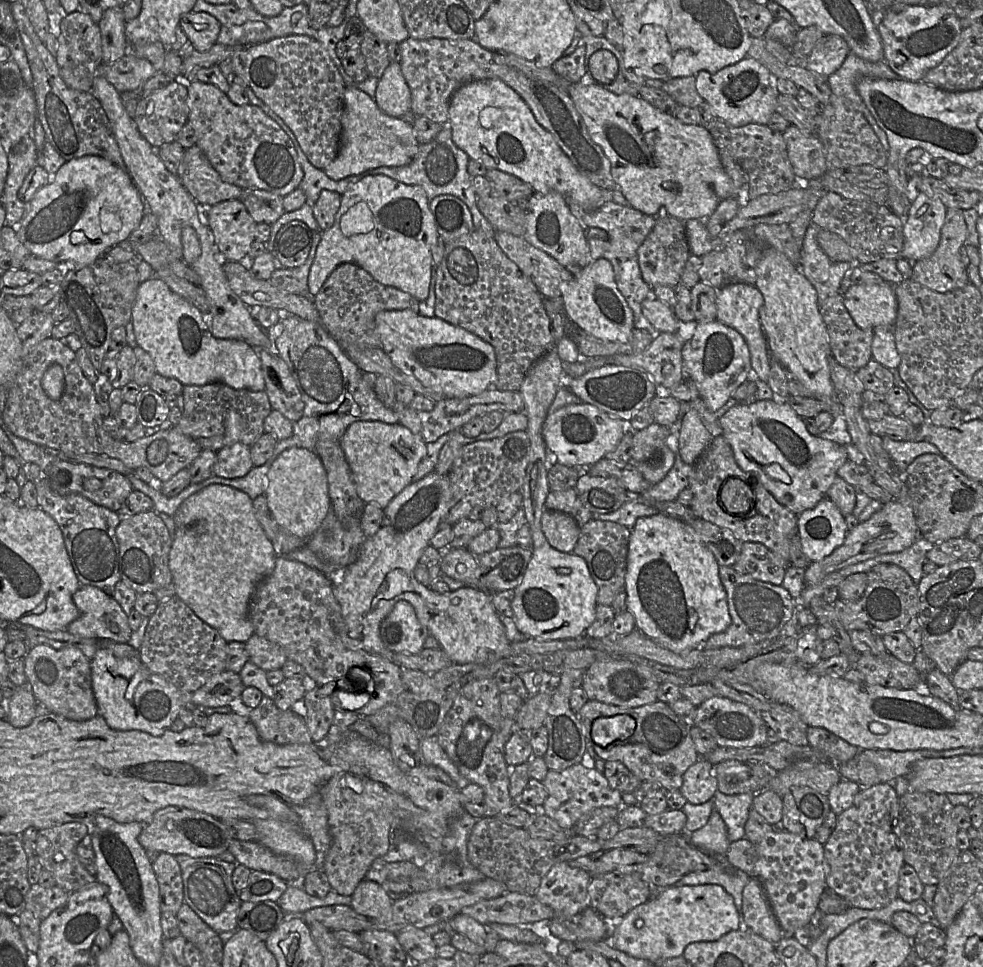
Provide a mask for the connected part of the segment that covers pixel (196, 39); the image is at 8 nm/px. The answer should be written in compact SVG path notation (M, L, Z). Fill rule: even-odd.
M192 11L182 15L179 26L199 52L206 52L217 43L221 29L220 22L214 16Z

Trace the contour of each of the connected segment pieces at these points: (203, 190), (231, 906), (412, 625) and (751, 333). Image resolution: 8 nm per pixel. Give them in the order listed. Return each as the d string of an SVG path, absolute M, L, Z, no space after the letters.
M197 145L185 149L177 176L193 199L203 207L211 207L224 200L239 199L243 190L226 182Z
M184 854L176 855L175 859L182 873L184 902L225 942L239 929L237 915L242 902L232 884L236 863L216 857L192 858Z
M398 601L380 625L380 637L387 649L394 653L417 654L424 649L427 630L417 619L413 606Z
M734 283L717 290L717 320L739 332L745 339L751 357L751 367L763 382L767 382L770 372L771 356L765 334L760 322L760 310L764 299L760 291L746 283Z

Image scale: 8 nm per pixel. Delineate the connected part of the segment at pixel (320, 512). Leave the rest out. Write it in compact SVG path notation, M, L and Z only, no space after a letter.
M287 448L273 461L267 473L264 495L276 523L302 539L309 539L317 531L330 509L324 466L316 453L304 448Z

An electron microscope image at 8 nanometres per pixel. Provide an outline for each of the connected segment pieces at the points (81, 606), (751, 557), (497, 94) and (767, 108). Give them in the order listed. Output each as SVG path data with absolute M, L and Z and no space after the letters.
M81 586L73 594L79 617L66 630L83 638L109 639L127 644L132 630L127 615L111 596L94 586Z
M745 542L734 570L755 580L782 586L787 563L761 543Z
M484 79L463 85L451 97L448 113L454 143L487 169L514 175L540 194L558 192L577 214L612 201L612 190L599 188L582 175L552 134L536 121L522 97L502 80Z
M745 57L714 74L700 71L695 79L698 94L711 106L718 118L730 127L747 124L766 125L776 111L779 93L774 85L774 77L766 67L753 58Z

